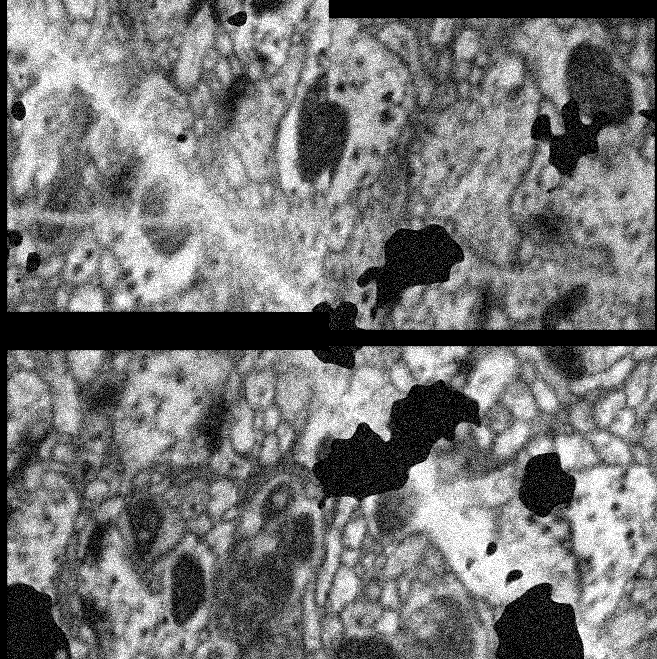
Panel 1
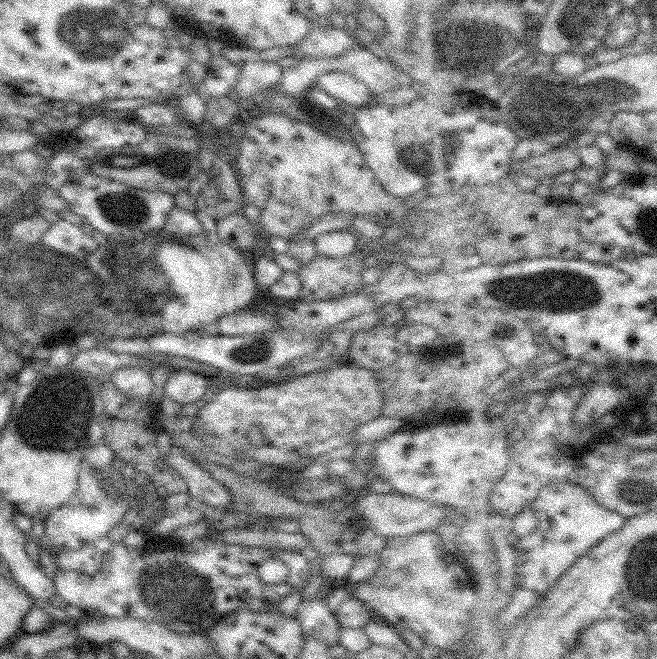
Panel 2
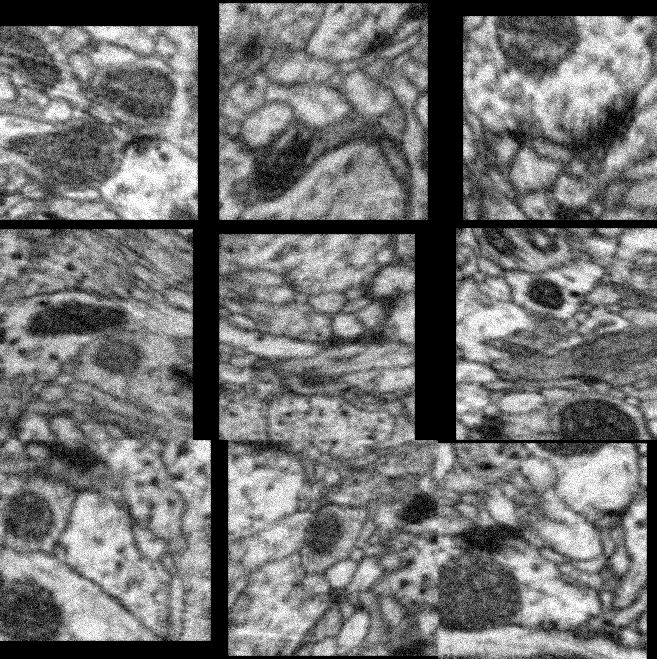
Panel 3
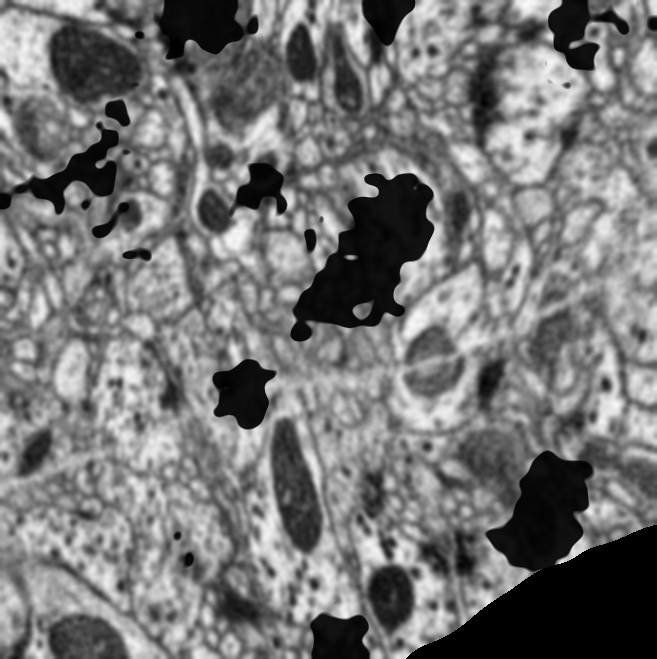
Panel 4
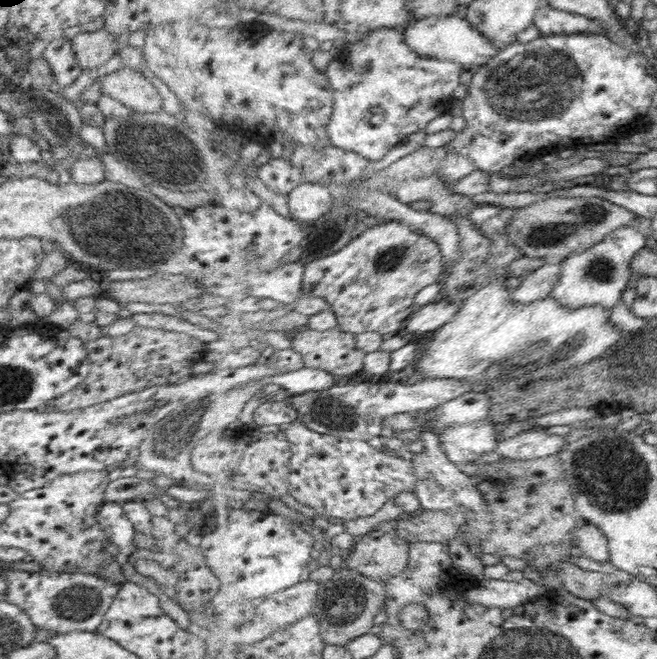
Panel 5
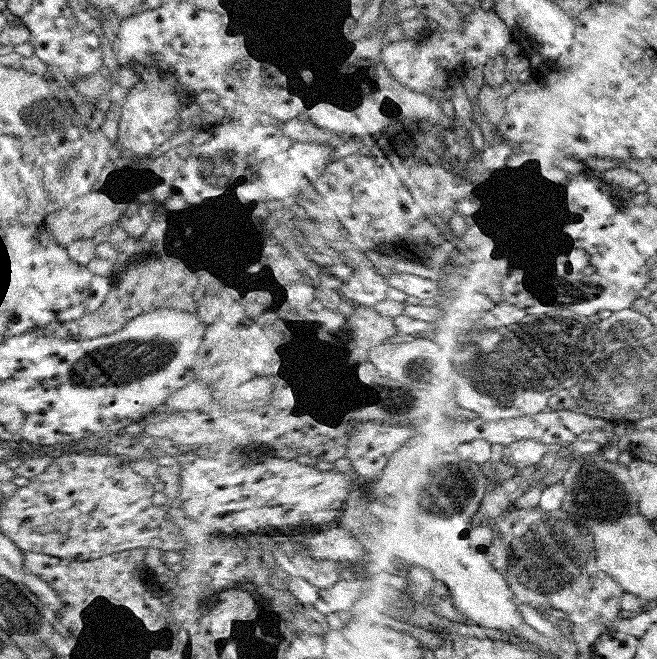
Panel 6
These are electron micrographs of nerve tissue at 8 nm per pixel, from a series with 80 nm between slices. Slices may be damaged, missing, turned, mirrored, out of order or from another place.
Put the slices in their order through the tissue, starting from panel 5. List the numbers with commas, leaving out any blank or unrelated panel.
5, 3, 2, 4, 1, 6

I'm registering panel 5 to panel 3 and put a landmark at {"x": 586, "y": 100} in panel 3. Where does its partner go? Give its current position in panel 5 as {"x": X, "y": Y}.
{"x": 597, "y": 119}

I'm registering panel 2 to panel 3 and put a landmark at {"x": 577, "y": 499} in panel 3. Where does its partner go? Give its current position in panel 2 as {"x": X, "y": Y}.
{"x": 62, "y": 491}

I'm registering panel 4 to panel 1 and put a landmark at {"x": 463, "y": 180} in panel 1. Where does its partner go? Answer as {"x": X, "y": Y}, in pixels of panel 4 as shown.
{"x": 171, "y": 526}

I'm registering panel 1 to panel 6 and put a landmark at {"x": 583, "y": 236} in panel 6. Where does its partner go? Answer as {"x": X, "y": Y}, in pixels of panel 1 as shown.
{"x": 130, "y": 590}

